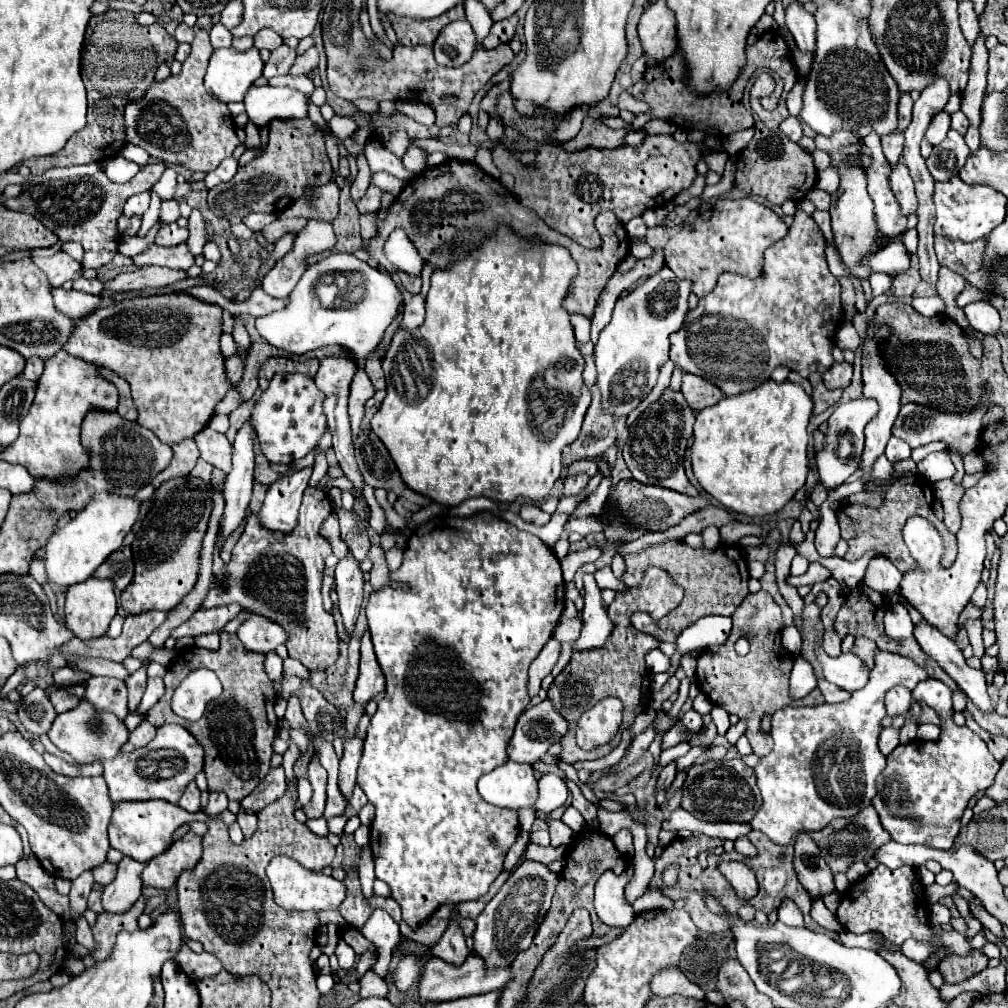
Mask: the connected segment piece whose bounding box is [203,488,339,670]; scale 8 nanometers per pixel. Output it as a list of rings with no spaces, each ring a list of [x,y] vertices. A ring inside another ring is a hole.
[[[307,488],[303,494],[301,510],[299,510],[299,524],[291,534],[273,534],[269,530],[263,530],[259,526],[257,514],[251,514],[247,518],[247,526],[245,526],[239,542],[233,548],[235,550],[233,558],[227,564],[229,586],[225,588],[223,594],[217,594],[217,590],[211,588],[203,602],[203,608],[237,602],[245,610],[255,610],[257,614],[281,624],[289,632],[289,642],[287,642],[289,656],[303,662],[309,670],[325,670],[331,664],[335,664],[335,660],[339,658],[337,626],[335,626],[333,616],[323,608],[323,602],[321,602],[321,572],[325,568],[325,558],[331,554],[331,546],[325,538],[319,536],[319,526],[331,512],[333,512],[333,506],[331,506],[329,496],[317,488]]]

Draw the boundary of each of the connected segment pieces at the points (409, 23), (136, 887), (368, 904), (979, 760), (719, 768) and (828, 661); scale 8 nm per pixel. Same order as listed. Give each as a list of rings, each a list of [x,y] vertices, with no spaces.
[[[457,4],[457,8],[451,8],[449,12],[443,12],[439,18],[433,20],[409,20],[405,16],[389,16],[401,44],[433,44],[439,32],[449,22],[463,18],[465,18],[463,4]]]
[[[123,858],[119,862],[119,872],[117,878],[103,888],[103,910],[105,912],[115,912],[121,914],[129,910],[137,898],[141,896],[141,872],[145,864],[133,860],[133,858]]]
[[[347,870],[345,872],[345,878],[343,878],[343,884],[345,884],[345,890],[347,890],[347,896],[345,900],[341,902],[341,908],[339,908],[339,914],[345,918],[345,922],[353,928],[361,928],[367,918],[373,914],[373,910],[381,908],[381,910],[387,910],[387,914],[399,924],[401,922],[401,908],[395,900],[391,898],[383,898],[383,896],[371,896],[371,898],[365,898],[363,892],[361,892],[361,884],[359,884],[359,876],[357,876],[357,870]]]
[[[927,678],[921,684],[917,684],[917,688],[911,690],[913,700],[921,700],[927,706],[931,706],[939,720],[941,720],[941,734],[939,740],[935,742],[921,742],[921,740],[913,740],[909,744],[899,744],[889,756],[887,756],[887,768],[881,774],[881,780],[877,780],[877,788],[887,788],[889,790],[889,800],[897,802],[901,810],[905,810],[905,816],[893,816],[889,812],[889,802],[885,800],[885,794],[879,790],[877,796],[873,796],[873,808],[877,810],[883,828],[891,834],[891,838],[899,844],[925,844],[937,850],[949,850],[955,844],[955,838],[959,834],[961,828],[961,816],[963,810],[967,808],[967,802],[977,794],[983,792],[985,788],[989,788],[995,780],[995,774],[999,770],[999,762],[991,756],[991,752],[987,750],[987,744],[975,734],[971,732],[967,726],[957,726],[953,722],[953,702],[951,702],[951,688],[945,686],[943,682],[935,680],[935,678]]]
[[[741,758],[723,762],[693,764],[687,772],[687,780],[681,788],[683,810],[691,812],[699,820],[707,822],[751,822],[761,806],[761,794],[753,768],[745,766]]]
[[[817,648],[817,658],[823,666],[825,680],[837,684],[839,688],[843,688],[847,692],[855,692],[867,684],[869,668],[859,656],[841,654],[837,658],[831,658],[823,652],[823,648]]]

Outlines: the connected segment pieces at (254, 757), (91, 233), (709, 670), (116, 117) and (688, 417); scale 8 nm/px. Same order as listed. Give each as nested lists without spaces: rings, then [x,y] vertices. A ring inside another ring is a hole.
[[[221,632],[219,650],[211,652],[205,648],[191,648],[175,658],[165,674],[165,694],[163,698],[145,714],[153,726],[163,722],[177,722],[185,726],[205,748],[205,774],[209,782],[209,792],[225,792],[229,800],[241,802],[269,772],[269,760],[273,754],[271,742],[277,736],[277,716],[273,712],[275,692],[271,680],[263,670],[265,654],[249,652],[237,634]],[[197,668],[209,668],[217,674],[223,684],[223,694],[211,702],[197,722],[187,722],[171,712],[171,696],[179,682]]]
[[[161,162],[147,164],[133,180],[124,184],[117,184],[109,180],[103,172],[93,176],[69,178],[69,180],[55,180],[49,184],[39,184],[31,192],[25,192],[17,198],[9,198],[7,208],[17,212],[27,212],[41,220],[51,232],[57,234],[61,242],[79,242],[83,244],[83,268],[101,268],[113,260],[117,246],[119,246],[119,232],[117,232],[117,218],[123,214],[123,206],[129,196],[151,190],[151,186],[161,178],[166,166]]]
[[[759,590],[757,594],[745,596],[743,604],[735,612],[735,622],[739,622],[745,630],[757,632],[755,638],[751,640],[751,650],[747,656],[739,656],[733,648],[741,632],[731,632],[731,638],[727,644],[719,646],[717,650],[705,650],[697,658],[697,682],[701,692],[709,696],[709,700],[715,706],[721,706],[727,710],[727,714],[735,714],[741,720],[747,722],[745,736],[753,748],[753,752],[761,758],[771,752],[771,734],[763,732],[761,720],[763,716],[773,716],[777,710],[785,706],[817,706],[823,704],[821,690],[815,688],[807,698],[803,700],[789,700],[787,696],[787,684],[789,684],[789,672],[793,668],[793,656],[789,654],[789,660],[779,660],[781,658],[781,630],[783,630],[783,618],[781,618],[781,608],[775,604],[769,592]]]
[[[109,8],[99,16],[93,16],[87,24],[85,44],[81,52],[81,74],[87,86],[87,126],[79,130],[65,148],[53,156],[31,158],[23,164],[29,166],[33,176],[43,176],[49,168],[57,166],[73,166],[73,164],[89,164],[103,162],[121,152],[125,146],[125,122],[123,110],[127,102],[141,100],[145,96],[149,84],[155,78],[157,64],[161,66],[165,60],[173,58],[177,50],[177,42],[161,24],[141,26],[135,20],[133,12]]]
[[[667,388],[659,402],[647,408],[641,418],[629,428],[629,438],[625,442],[625,462],[633,478],[641,484],[663,486],[687,496],[699,496],[699,492],[689,484],[683,468],[687,438],[693,434],[693,422],[695,414],[687,406],[683,394]]]

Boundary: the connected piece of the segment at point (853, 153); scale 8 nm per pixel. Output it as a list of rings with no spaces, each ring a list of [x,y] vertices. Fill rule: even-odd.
[[[833,132],[833,136],[815,136],[815,146],[817,150],[823,150],[831,158],[831,168],[837,168],[839,172],[839,188],[835,194],[831,194],[831,228],[833,228],[833,240],[835,246],[849,268],[853,276],[859,280],[869,280],[871,270],[861,266],[861,260],[869,254],[875,254],[881,246],[887,246],[893,240],[885,240],[881,232],[877,232],[875,220],[873,220],[873,200],[867,194],[867,184],[865,184],[865,168],[861,164],[861,138],[857,132]]]

